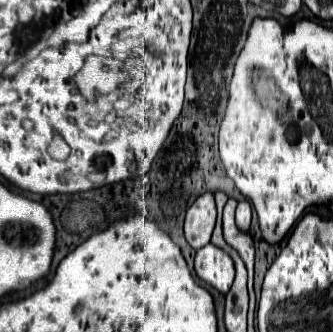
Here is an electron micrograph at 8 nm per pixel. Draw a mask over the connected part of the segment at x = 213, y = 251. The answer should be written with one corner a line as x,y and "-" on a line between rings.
212,243
198,249
196,259
194,259
194,271
202,281
210,283
220,293
230,291
232,281
234,281
234,273
236,273
232,257

